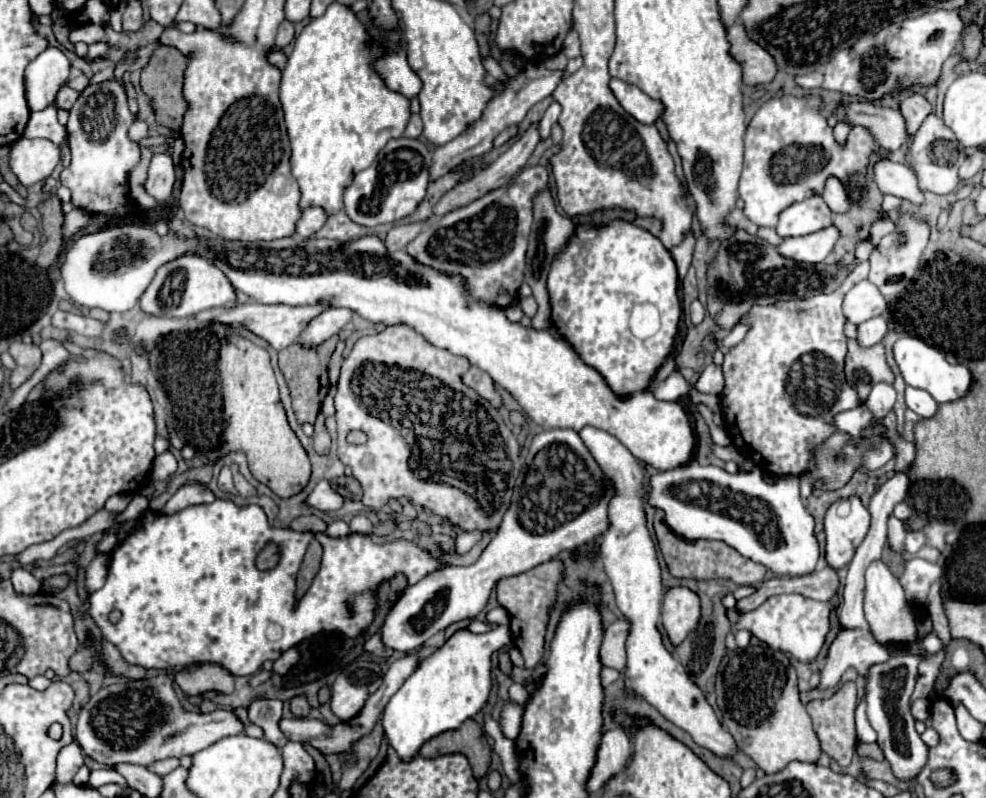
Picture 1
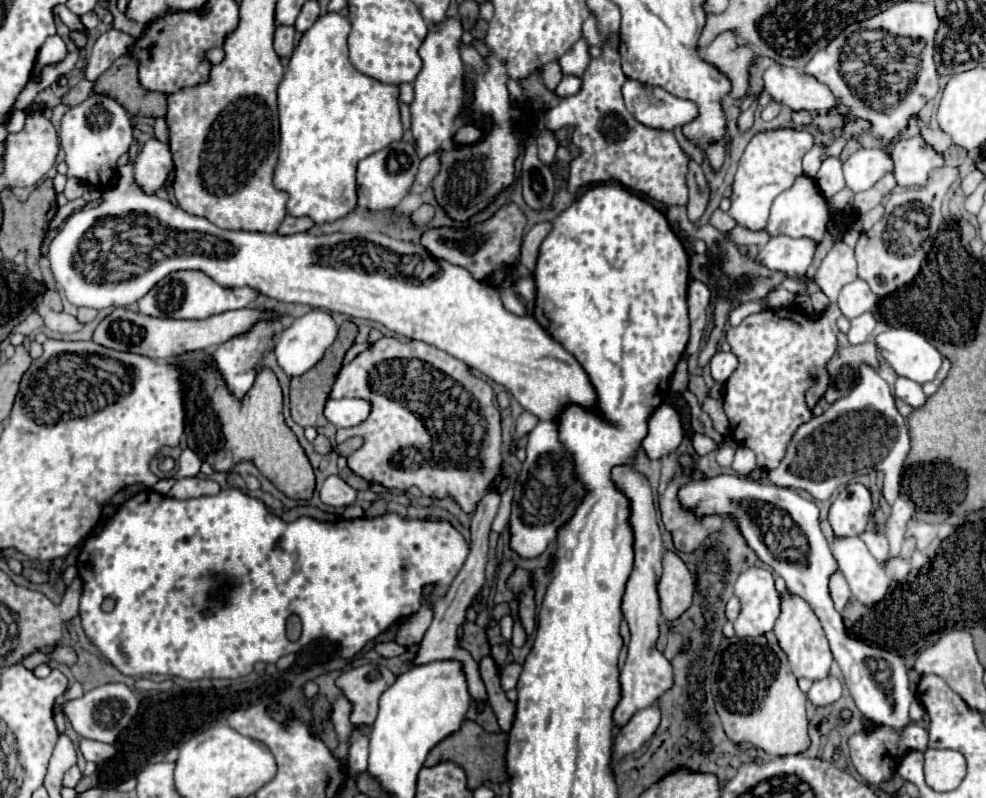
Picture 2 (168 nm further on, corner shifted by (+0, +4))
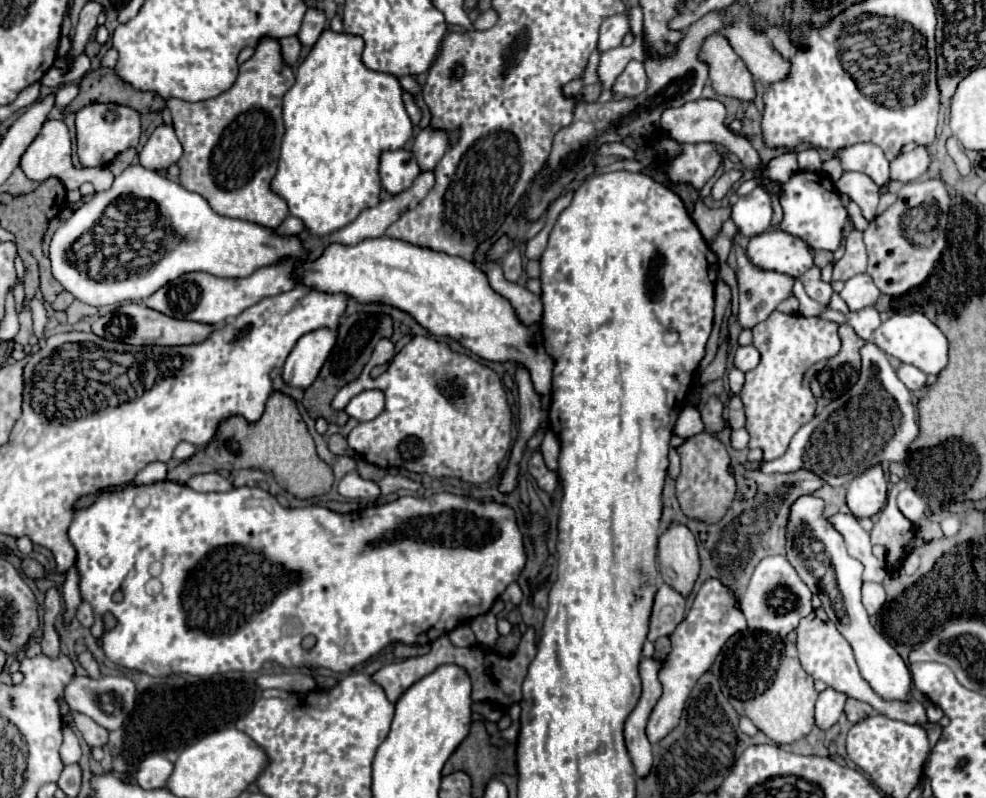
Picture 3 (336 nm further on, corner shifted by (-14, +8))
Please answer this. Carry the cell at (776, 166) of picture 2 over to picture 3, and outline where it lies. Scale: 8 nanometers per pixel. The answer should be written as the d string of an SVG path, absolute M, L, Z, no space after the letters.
M755 188L751 194L741 196L735 206L731 206L731 220L745 238L759 236L771 226L771 200L767 194L763 194L763 190Z

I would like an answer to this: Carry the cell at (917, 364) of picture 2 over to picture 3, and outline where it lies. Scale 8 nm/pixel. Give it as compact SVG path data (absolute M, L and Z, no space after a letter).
M909 312L909 314L893 314L889 316L873 334L871 338L885 354L899 358L905 364L913 364L925 374L939 374L947 366L947 338L943 332L923 314L923 312Z

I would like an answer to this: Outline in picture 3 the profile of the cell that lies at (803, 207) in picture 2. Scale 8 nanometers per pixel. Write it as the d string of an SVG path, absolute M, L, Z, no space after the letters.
M795 172L781 190L781 206L785 212L783 226L779 230L801 238L807 246L815 250L835 252L841 248L843 226L847 220L847 210L843 208L837 188L825 172Z

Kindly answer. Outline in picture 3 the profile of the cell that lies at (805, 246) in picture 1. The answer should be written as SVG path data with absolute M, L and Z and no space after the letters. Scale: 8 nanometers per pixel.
M769 230L753 236L747 244L747 256L759 268L795 274L795 278L799 278L807 266L813 266L811 248L801 238L783 230Z

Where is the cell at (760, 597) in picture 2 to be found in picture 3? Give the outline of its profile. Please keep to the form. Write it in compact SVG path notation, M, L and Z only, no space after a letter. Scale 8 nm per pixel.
M769 556L759 562L755 568L747 590L741 596L741 610L747 618L749 628L775 632L779 636L787 636L799 626L799 620L813 612L811 590L799 578L795 568L789 564L787 556Z

